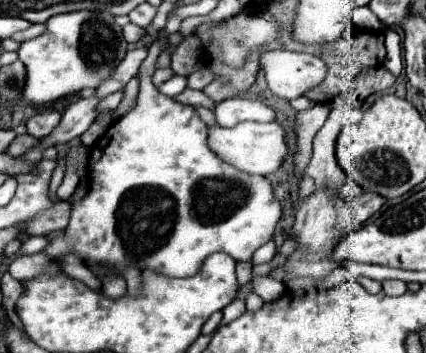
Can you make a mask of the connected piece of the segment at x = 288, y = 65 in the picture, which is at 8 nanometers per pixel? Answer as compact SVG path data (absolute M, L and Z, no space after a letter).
M286 49L264 51L260 63L270 91L286 101L306 95L320 85L328 73L328 67L320 57Z

